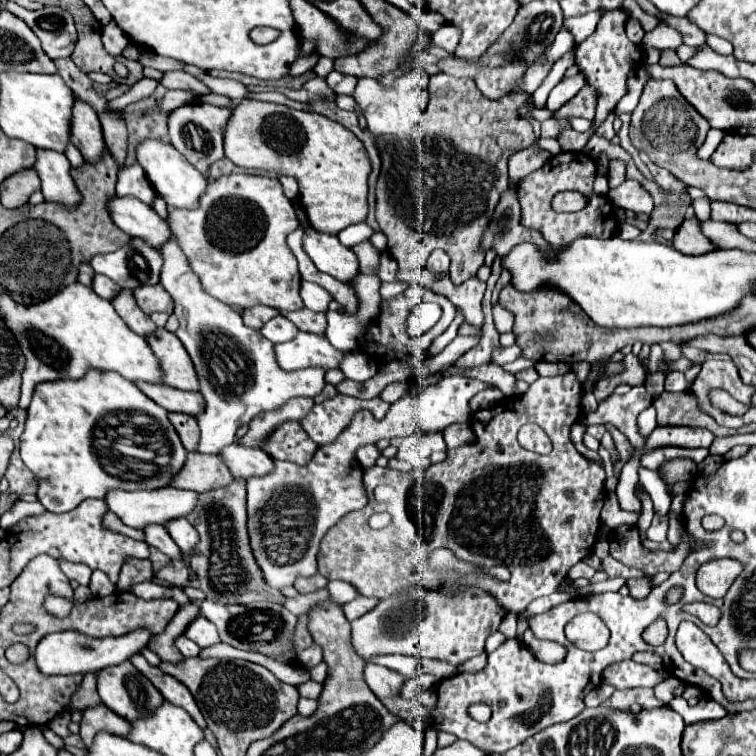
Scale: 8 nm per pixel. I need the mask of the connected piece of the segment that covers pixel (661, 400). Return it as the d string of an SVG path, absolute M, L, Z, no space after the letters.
M662 392L653 404L658 412L658 426L706 428L714 436L738 434L738 430L728 430L716 422L706 422L706 414L702 414L700 408L692 408L692 392Z

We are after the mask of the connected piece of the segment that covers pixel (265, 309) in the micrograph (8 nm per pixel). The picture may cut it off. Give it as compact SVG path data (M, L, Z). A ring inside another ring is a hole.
M252 306L252 308L242 310L244 324L248 324L248 328L254 328L254 330L260 330L260 326L264 326L264 322L274 318L276 314L278 314L278 310L270 308L270 306Z

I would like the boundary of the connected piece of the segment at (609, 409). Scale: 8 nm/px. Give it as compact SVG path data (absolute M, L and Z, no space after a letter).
M634 386L628 394L618 396L612 394L604 400L594 412L584 412L580 424L612 424L626 434L626 438L634 444L634 448L642 448L646 438L638 434L638 414L648 408L648 392L644 386Z

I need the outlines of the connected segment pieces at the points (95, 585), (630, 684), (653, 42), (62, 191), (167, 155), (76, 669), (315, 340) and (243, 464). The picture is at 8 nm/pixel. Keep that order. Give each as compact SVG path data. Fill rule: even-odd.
M96 570L92 574L92 582L90 582L90 590L94 596L106 596L106 594L112 594L116 590L116 586L106 578L104 572Z
M634 660L614 662L608 666L602 674L602 680L606 684L612 684L614 688L638 688L638 686L656 686L664 680L668 680L668 672L658 672L646 664L638 664Z
M658 24L652 32L646 32L644 40L642 40L642 46L644 48L658 48L658 50L664 50L664 48L678 48L682 44L682 38L680 34L670 28L670 26L664 26L664 24Z
M38 148L34 168L42 180L42 194L48 202L62 202L66 206L80 202L80 194L70 176L72 166L64 154Z
M146 138L136 148L136 158L138 158L138 164L144 168L150 184L154 186L158 196L162 196L168 202L168 206L194 208L198 204L200 194L208 186L204 176L168 142L162 142L162 140L156 140L156 138Z
M136 630L136 632L130 632L126 636L120 636L120 638L104 638L104 640L96 640L92 636L84 636L80 632L54 632L54 634L48 634L38 646L36 646L36 652L34 652L34 658L36 658L36 666L42 674L48 674L48 676L70 676L70 674L90 674L90 672L96 672L96 670L102 670L102 668L108 668L108 666L114 666L114 664L120 664L124 660L128 660L132 654L140 652L148 640L152 638L152 634L148 630Z
M298 332L296 338L276 344L274 348L278 366L284 370L302 370L312 366L322 366L324 370L338 368L344 358L342 352L330 346L326 336L316 336L308 332Z
M240 442L224 446L224 450L220 450L218 456L228 466L228 470L232 470L232 476L236 478L264 476L274 468L272 458L266 452L262 452L260 448L244 446Z

